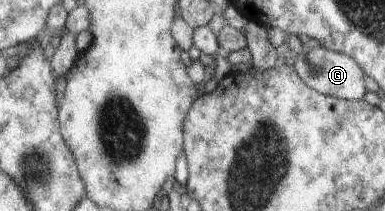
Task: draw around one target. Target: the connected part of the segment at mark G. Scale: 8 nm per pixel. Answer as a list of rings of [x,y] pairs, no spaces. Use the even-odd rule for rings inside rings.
[[[324,47],[308,48],[305,54],[299,54],[295,58],[294,68],[303,81],[311,89],[329,97],[342,100],[362,101],[367,92],[364,84],[365,71],[361,65],[346,53],[331,51]]]

